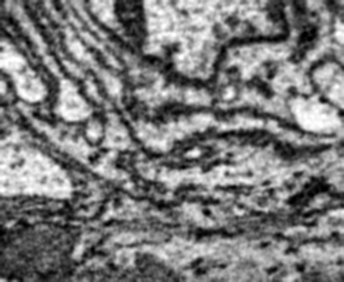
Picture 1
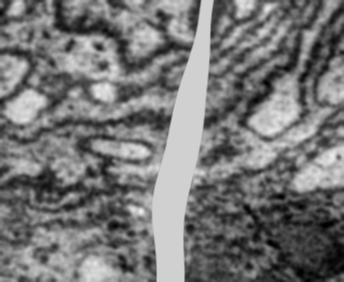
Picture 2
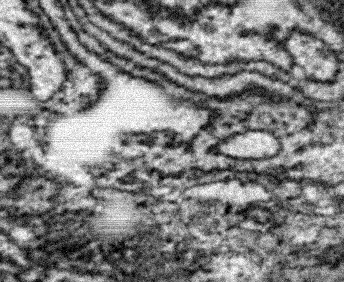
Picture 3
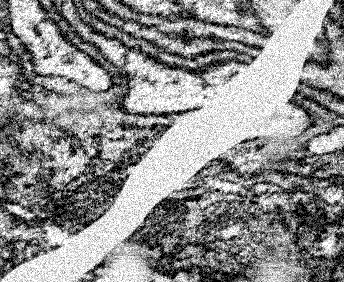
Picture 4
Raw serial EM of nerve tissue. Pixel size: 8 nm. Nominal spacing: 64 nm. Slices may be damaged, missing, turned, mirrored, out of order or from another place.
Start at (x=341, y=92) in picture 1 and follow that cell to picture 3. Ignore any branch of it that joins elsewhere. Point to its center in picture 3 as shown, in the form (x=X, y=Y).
(x=307, y=52)

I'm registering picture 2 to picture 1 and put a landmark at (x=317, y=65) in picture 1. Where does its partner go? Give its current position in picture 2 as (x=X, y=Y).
(x=16, y=64)

